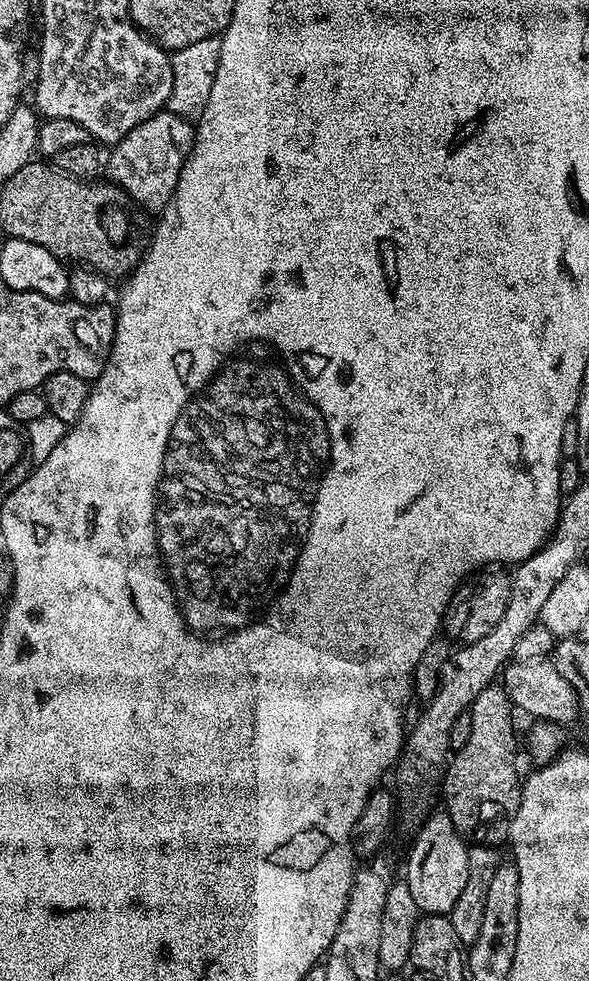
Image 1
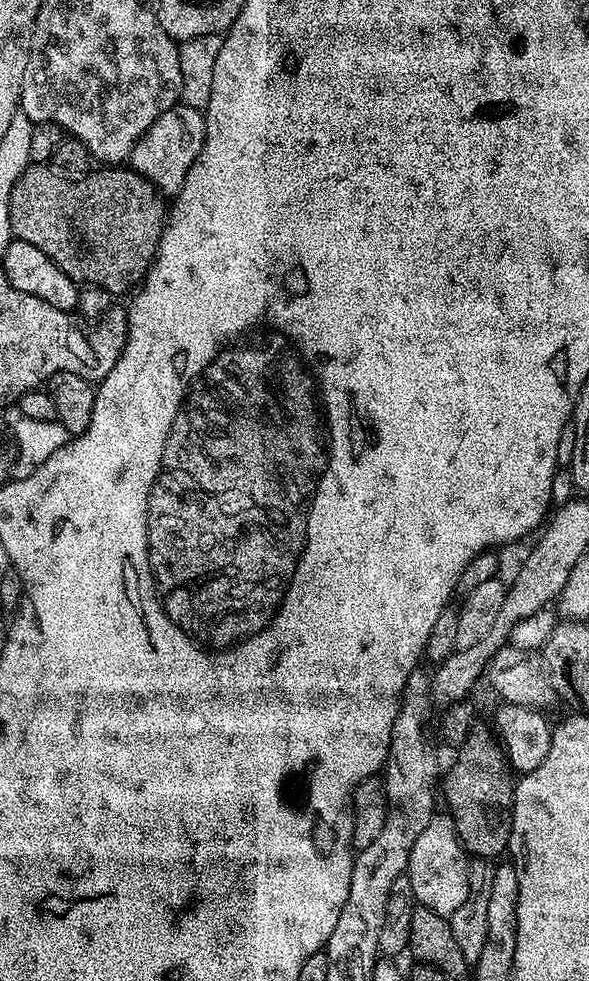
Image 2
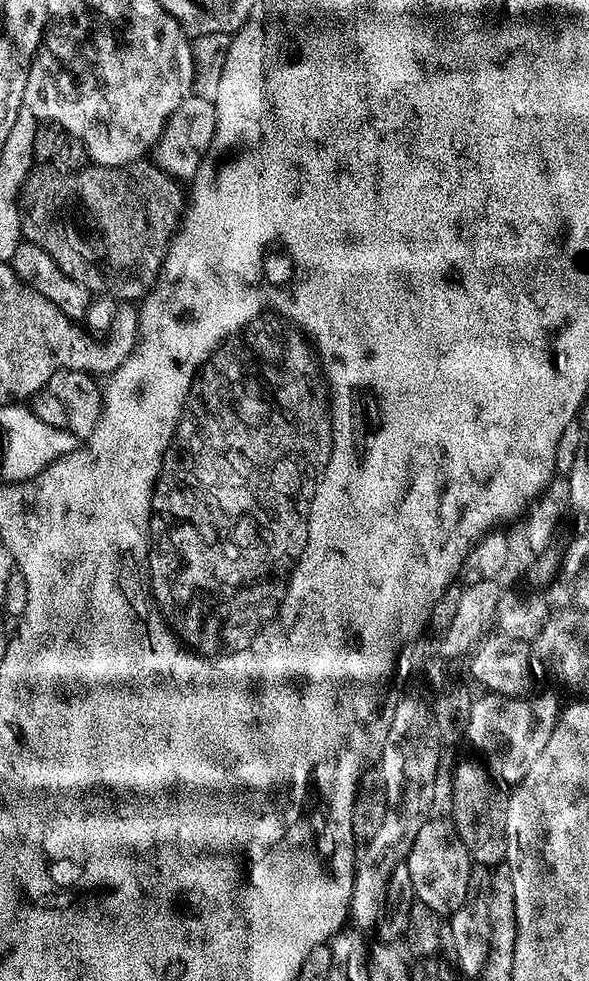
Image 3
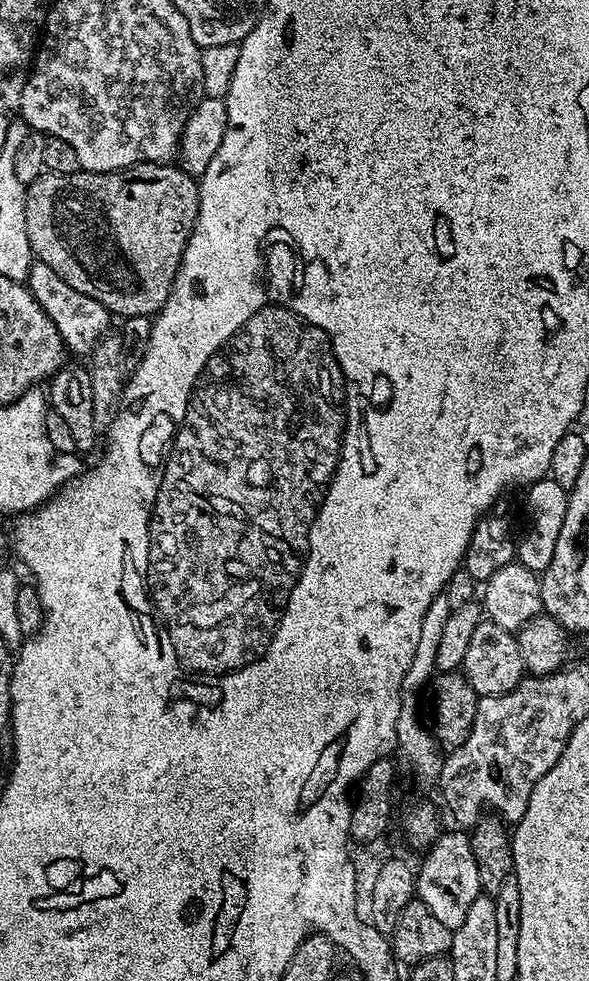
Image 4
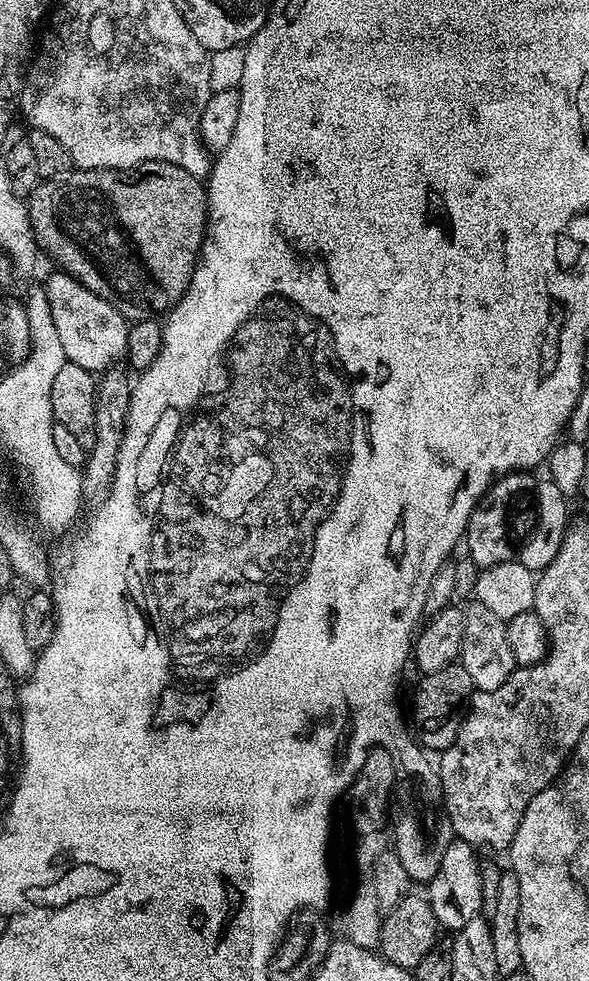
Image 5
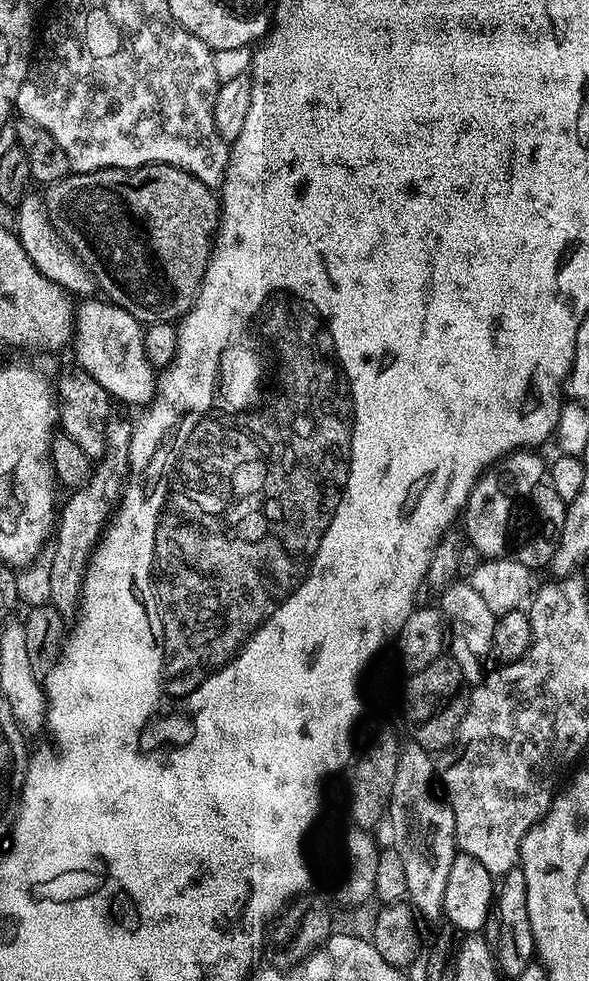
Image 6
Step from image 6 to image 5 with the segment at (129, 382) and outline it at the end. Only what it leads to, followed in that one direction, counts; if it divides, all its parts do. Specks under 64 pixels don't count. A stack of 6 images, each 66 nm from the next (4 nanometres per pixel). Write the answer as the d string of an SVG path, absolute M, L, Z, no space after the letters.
M63 270L55 271L42 285L50 302L50 314L53 315L54 327L58 330L67 363L100 374L103 368L118 363L120 359L123 361L128 355L129 321L113 304L82 286L73 276Z

